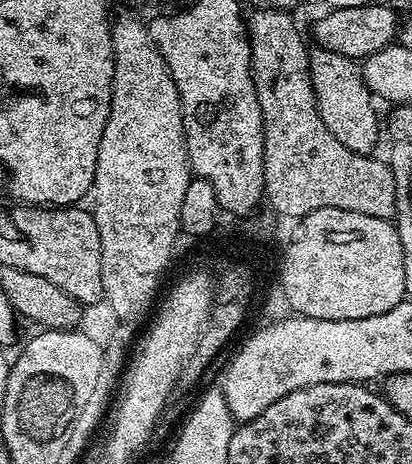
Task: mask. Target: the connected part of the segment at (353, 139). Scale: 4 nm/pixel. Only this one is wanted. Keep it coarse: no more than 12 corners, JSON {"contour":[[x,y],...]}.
{"contour":[[316,47],[318,113],[346,149],[375,152],[382,119],[361,64]]}

